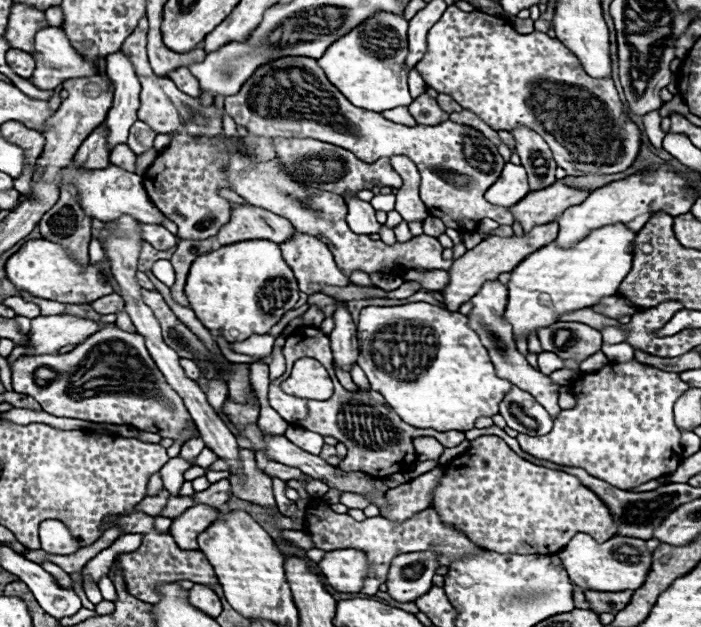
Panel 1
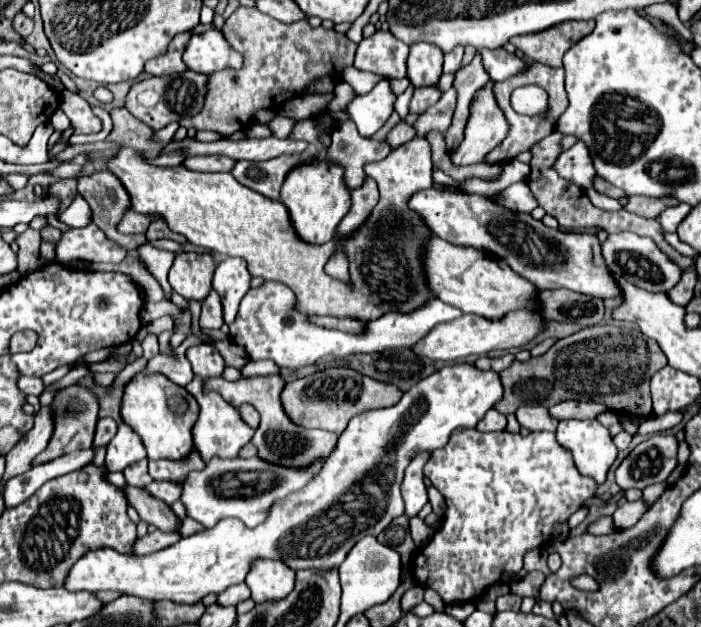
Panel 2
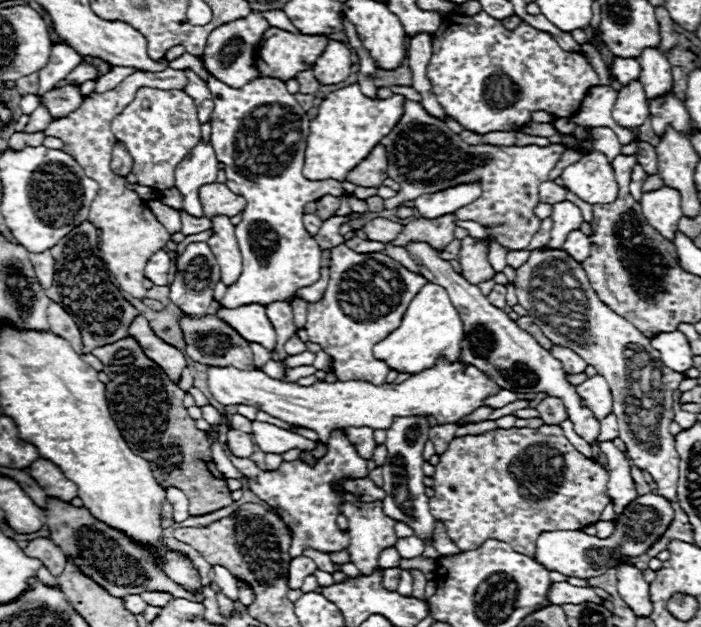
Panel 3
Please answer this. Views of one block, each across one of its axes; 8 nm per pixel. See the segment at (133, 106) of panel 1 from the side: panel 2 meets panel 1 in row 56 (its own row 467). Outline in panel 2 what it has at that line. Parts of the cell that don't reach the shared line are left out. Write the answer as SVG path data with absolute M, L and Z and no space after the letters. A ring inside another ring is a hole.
M120 424L116 436L106 446L106 470L108 472L122 472L130 464L144 460L146 450L142 446L140 436L130 428Z

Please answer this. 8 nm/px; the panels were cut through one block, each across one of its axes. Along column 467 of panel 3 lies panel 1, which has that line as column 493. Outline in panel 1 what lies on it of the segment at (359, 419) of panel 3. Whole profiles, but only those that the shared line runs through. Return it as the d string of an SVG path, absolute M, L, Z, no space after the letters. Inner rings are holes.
M412 302L404 306L368 306L360 312L358 340L358 364L366 372L370 386L386 398L386 402L400 414L404 422L416 428L434 428L438 432L472 430L480 416L498 414L500 398L512 390L508 380L496 376L488 350L484 350L480 336L468 326L468 318L460 312L448 312L426 302ZM420 328L428 328L428 346L416 346L420 342Z

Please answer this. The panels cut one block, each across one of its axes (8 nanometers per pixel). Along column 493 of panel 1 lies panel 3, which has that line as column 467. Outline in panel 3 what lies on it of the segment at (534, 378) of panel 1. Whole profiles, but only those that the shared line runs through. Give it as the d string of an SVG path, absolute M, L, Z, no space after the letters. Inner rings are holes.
M414 242L408 244L406 250L410 252L412 260L420 266L422 276L432 282L440 284L454 302L458 314L462 314L464 322L464 340L462 340L462 360L468 364L474 364L482 372L486 372L490 378L496 380L500 388L514 390L514 392L544 392L548 396L562 398L566 406L568 420L574 424L574 432L578 432L586 442L594 442L600 432L600 422L594 418L586 406L582 406L582 398L576 392L576 386L572 386L566 380L566 372L562 370L562 364L552 358L552 354L542 348L528 332L524 332L508 314L488 302L488 298L478 290L478 286L470 284L466 278L462 278L448 260L442 260L440 254L430 248L426 242Z

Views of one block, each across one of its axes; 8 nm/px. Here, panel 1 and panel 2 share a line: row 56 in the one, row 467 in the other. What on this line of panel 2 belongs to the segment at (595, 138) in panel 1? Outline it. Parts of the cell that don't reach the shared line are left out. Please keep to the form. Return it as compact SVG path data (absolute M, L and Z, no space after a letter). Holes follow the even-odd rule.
M456 430L444 448L430 454L428 462L424 464L424 476L430 478L432 486L444 496L446 514L442 526L416 554L414 580L422 588L432 588L438 592L444 604L472 602L474 598L480 598L486 588L520 572L524 566L524 554L532 548L548 546L554 526L566 522L598 492L598 484L576 470L572 454L568 454L568 450L556 442L552 432L530 432L528 436L520 436L508 430Z

